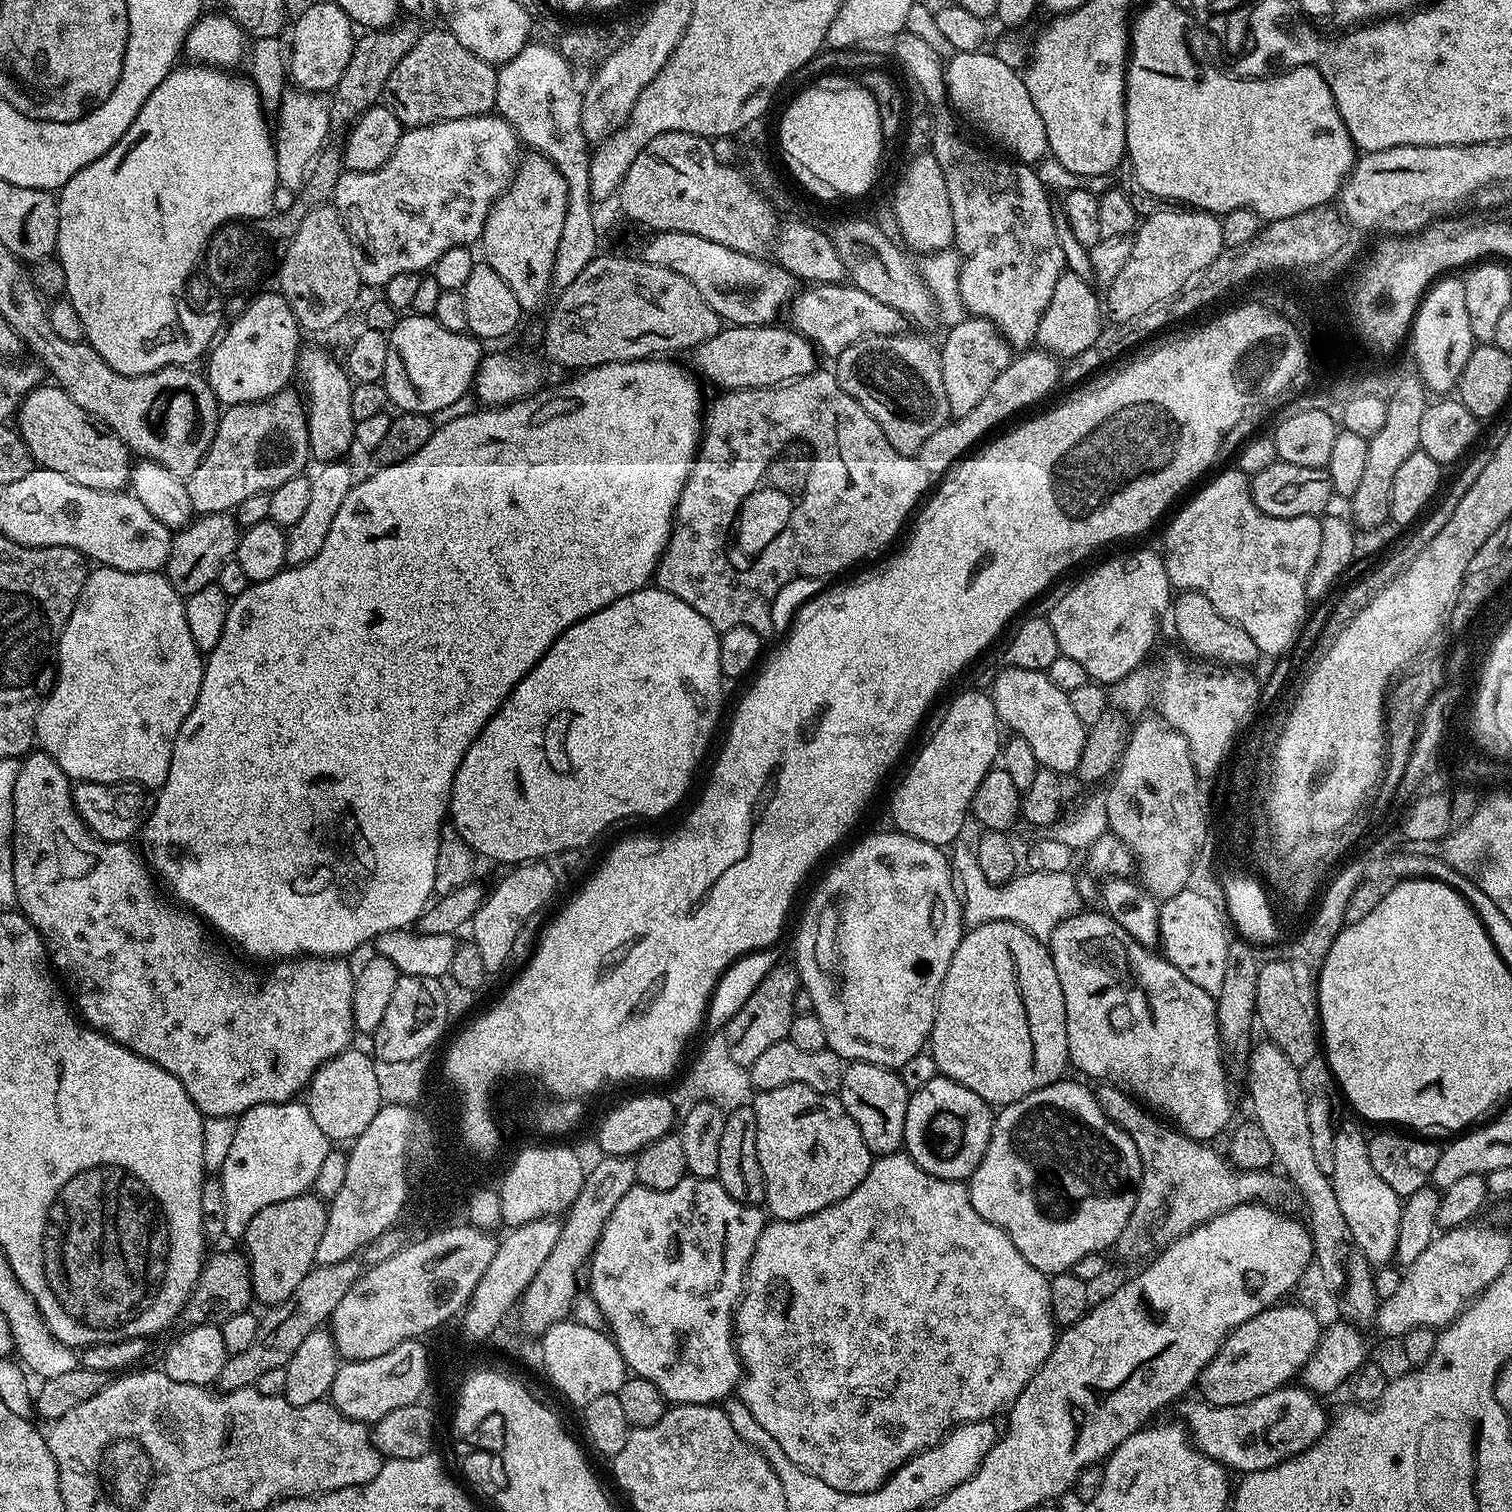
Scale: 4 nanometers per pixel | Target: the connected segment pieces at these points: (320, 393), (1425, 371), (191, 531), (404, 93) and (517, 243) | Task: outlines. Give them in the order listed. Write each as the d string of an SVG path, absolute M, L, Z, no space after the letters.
M301 347L298 357L298 380L304 383L302 396L308 414L308 450L313 461L330 464L347 457L356 439L356 419L350 411L353 381L345 365L334 360L324 348Z
M1441 278L1424 293L1424 299L1410 329L1412 360L1416 363L1415 375L1420 377L1429 393L1448 394L1455 389L1462 370L1470 358L1474 341L1470 318L1466 311L1466 290L1463 279Z
M227 512L197 515L191 524L179 529L173 535L168 561L164 563L162 569L170 586L174 586L176 592L187 598L190 594L194 594L194 590L202 590L202 586L217 583L222 566L236 555L241 531L237 517Z
M437 26L433 32L421 31L418 42L404 55L402 62L394 66L394 74L384 87L383 107L389 108L405 128L421 128L427 124L437 124L443 120L457 120L467 116L482 116L491 113L496 106L496 73L493 65L482 58L470 54L454 34Z
M528 154L519 161L516 177L508 183L508 189L493 200L484 223L484 232L480 235L479 247L484 247L483 263L488 264L510 286L518 306L525 312L532 312L552 288L554 254L558 254L558 237L562 234L562 222L566 218L566 178L558 174L556 167L545 156Z

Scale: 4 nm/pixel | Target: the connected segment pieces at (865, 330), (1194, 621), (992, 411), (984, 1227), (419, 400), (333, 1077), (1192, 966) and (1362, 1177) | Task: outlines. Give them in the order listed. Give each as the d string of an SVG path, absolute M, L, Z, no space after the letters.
M847 283L838 284L817 284L815 286L805 287L805 292L795 297L790 304L790 312L792 308L791 327L797 332L804 335L807 340L812 341L821 353L824 352L829 358L835 358L842 354L842 350L846 350L854 342L865 340L868 336L898 336L905 331L905 316L894 310L891 306L886 306L883 302L878 302L876 298L872 298L870 294L866 294L865 290L860 290Z
M1181 591L1173 599L1170 605L1170 620L1172 616L1172 628L1176 631L1178 639L1184 643L1183 651L1189 657L1205 662L1231 666L1237 670L1247 669L1256 659L1261 659L1262 653L1258 646L1254 646L1254 638L1242 630L1234 622L1222 618L1214 606L1210 606L1210 598L1206 598L1197 592Z
M1028 350L1017 355L1008 363L1006 370L1002 370L1002 374L994 378L990 390L986 390L986 398L982 398L982 402L978 402L978 406L970 410L970 414L949 419L944 427L934 430L934 434L930 434L926 442L922 442L914 457L922 466L922 470L926 470L929 477L943 477L957 461L967 457L981 443L979 440L991 428L998 427L1003 420L1010 419L1015 412L1038 403L1056 383L1058 385L1061 383L1062 364L1061 361L1056 360L1059 359L1055 355L1044 350Z
M903 1151L894 1152L891 1156L876 1156L861 1184L854 1186L850 1195L842 1198L834 1206L826 1206L826 1210L818 1210L801 1220L773 1219L771 1222L765 1223L762 1234L754 1246L752 1260L748 1263L744 1295L741 1296L739 1304L736 1305L734 1313L734 1339L736 1352L740 1355L742 1365L738 1398L746 1406L750 1406L750 1414L754 1414L754 1418L758 1418L761 1426L778 1441L778 1446L782 1446L782 1450L790 1457L790 1462L798 1462L798 1466L802 1466L810 1474L814 1474L814 1478L822 1478L822 1482L826 1482L826 1486L834 1486L834 1490L839 1492L853 1492L854 1494L873 1492L882 1487L911 1456L924 1451L925 1448L931 1448L953 1428L957 1428L960 1424L969 1424L979 1420L992 1420L1000 1411L1001 1415L1005 1410L1011 1408L1018 1398L1018 1394L1022 1394L1022 1390L1028 1385L1030 1378L1034 1378L1034 1374L1042 1366L1042 1362L1046 1362L1050 1350L1056 1345L1058 1325L1052 1319L1048 1281L1049 1277L1045 1272L1030 1266L1030 1262L1026 1262L1026 1258L1022 1258L1022 1254L1018 1254L1014 1242L1010 1242L1010 1238L1001 1228L994 1226L994 1222L986 1222L986 1218L982 1218L982 1214L978 1214L978 1210L974 1210L974 1206L970 1202L967 1183L959 1180L943 1180L937 1176L926 1174L926 1170L919 1168L912 1161L911 1156Z
M404 314L397 319L394 330L387 333L387 337L386 370L382 383L393 409L396 407L401 413L431 414L469 395L482 359L482 344L475 336L468 332L446 330L446 326L442 326L432 316Z
M349 1046L344 1052L327 1060L308 1083L306 1105L315 1125L322 1130L328 1141L357 1140L362 1130L366 1130L366 1126L374 1122L374 1114L378 1114L382 1106L375 1063L373 1057L365 1052L359 1052L356 1046Z
M1188 889L1163 901L1159 910L1160 948L1164 958L1202 990L1212 995L1220 993L1226 976L1230 939L1229 933L1226 934L1228 924L1223 911L1209 899Z
M1355 1119L1341 1123L1334 1138L1334 1170L1331 1172L1334 1194L1338 1197L1338 1207L1350 1225L1350 1234L1354 1234L1354 1242L1358 1250L1373 1266L1388 1266L1396 1259L1398 1246L1398 1218L1402 1197L1378 1174L1374 1174L1374 1166L1370 1163L1368 1136Z

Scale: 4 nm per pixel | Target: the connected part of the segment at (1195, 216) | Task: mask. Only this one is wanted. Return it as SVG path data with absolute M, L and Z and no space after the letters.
M1155 210L1139 221L1132 236L1130 258L1114 282L1107 285L1106 312L1117 324L1138 314L1146 314L1157 302L1166 302L1170 294L1178 294L1182 285L1197 270L1206 270L1214 258L1224 249L1222 226L1213 213L1199 210L1180 210L1184 212L1162 212Z

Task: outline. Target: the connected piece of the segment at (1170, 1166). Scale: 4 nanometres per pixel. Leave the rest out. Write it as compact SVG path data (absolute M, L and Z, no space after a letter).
M1101 1083L1095 1089L1095 1094L1096 1100L1102 1106L1105 1114L1115 1124L1118 1124L1122 1131L1130 1134L1134 1146L1138 1146L1140 1186L1136 1189L1136 1205L1130 1214L1130 1222L1126 1222L1126 1230L1122 1230L1118 1241L1118 1249L1120 1248L1122 1255L1149 1255L1148 1257L1151 1257L1157 1250L1163 1249L1178 1237L1185 1236L1187 1232L1194 1230L1199 1224L1205 1224L1207 1220L1214 1218L1218 1213L1230 1210L1239 1204L1253 1202L1265 1204L1268 1208L1277 1209L1285 1214L1296 1214L1296 1211L1301 1211L1300 1191L1288 1181L1287 1176L1279 1171L1250 1170L1246 1172L1237 1168L1223 1151L1220 1151L1221 1153L1215 1152L1211 1143L1193 1140L1192 1137L1184 1135L1173 1125L1157 1118L1123 1088Z

